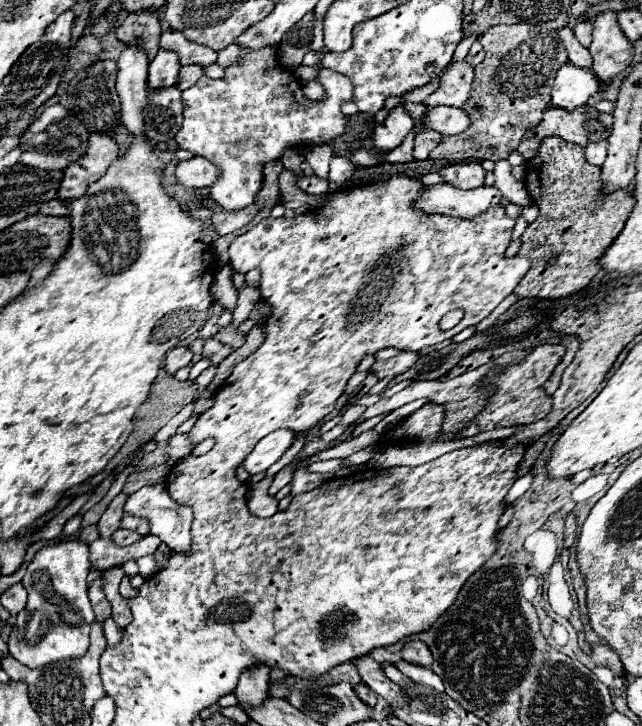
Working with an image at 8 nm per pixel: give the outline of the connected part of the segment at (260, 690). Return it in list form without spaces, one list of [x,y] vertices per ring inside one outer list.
[[[254,664],[254,668],[246,668],[246,672],[242,672],[234,694],[240,706],[258,706],[266,700],[268,686],[270,686],[270,668]]]

